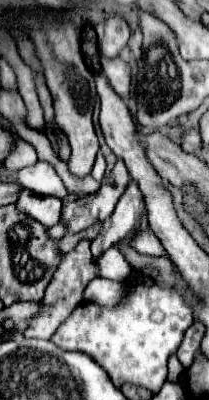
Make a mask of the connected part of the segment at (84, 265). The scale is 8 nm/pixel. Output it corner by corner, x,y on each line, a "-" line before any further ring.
81,240
77,244
75,250
71,250
59,264
59,268
55,270
55,276
51,278
47,290
45,290
45,296
43,296
43,302
45,302
45,308
41,314
37,314
31,322
31,326
25,330
25,338
41,338
41,340
49,340
55,330
59,328
59,324
73,312
75,306
81,304
83,300
83,290
85,286
97,278
99,270
93,258
91,258
91,250
89,250
89,240

